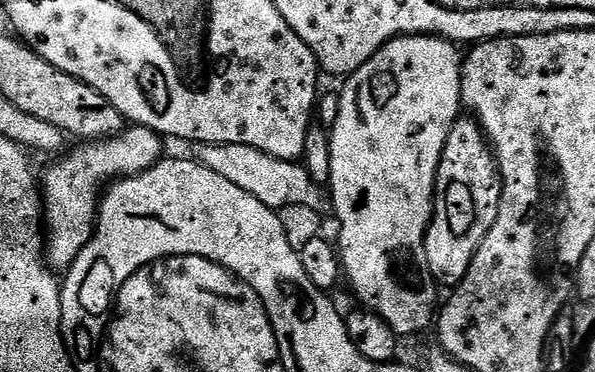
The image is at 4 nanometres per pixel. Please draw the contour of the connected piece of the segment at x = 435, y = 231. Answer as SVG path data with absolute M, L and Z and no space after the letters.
M459 118L444 145L444 153L438 166L438 182L434 184L434 213L430 228L426 231L426 265L439 284L447 283L447 288L453 289L468 273L472 257L496 221L501 200L502 173L498 169L498 161L494 158L494 148L491 147L490 140L478 126L477 119Z

